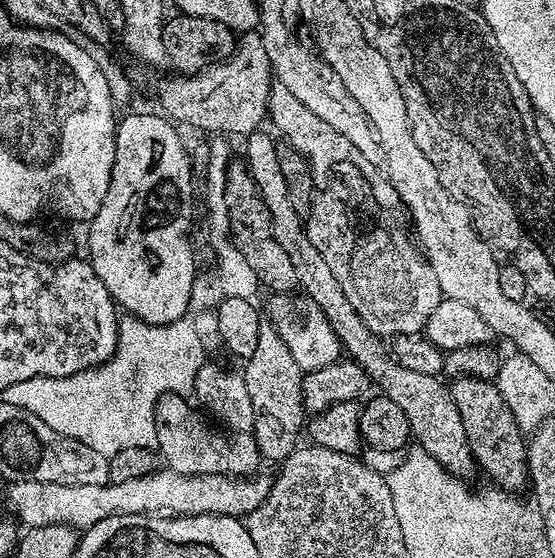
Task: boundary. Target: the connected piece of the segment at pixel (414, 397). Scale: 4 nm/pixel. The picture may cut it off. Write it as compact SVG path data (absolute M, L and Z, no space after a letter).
M264 130L248 133L243 141L245 144L242 160L248 165L248 172L254 178L258 195L262 202L266 202L266 210L270 210L274 239L278 246L282 246L282 250L286 250L286 258L290 258L290 263L294 266L297 285L301 289L304 287L304 294L323 310L324 316L332 323L333 330L340 337L347 355L355 360L358 366L362 366L362 370L366 370L369 381L374 382L375 387L376 384L380 387L377 388L379 395L390 398L390 402L396 403L402 409L402 414L406 414L406 422L410 422L412 440L418 447L430 454L434 462L438 462L452 475L467 477L467 472L474 468L474 461L451 387L440 376L421 374L418 370L410 370L410 366L399 364L395 355L380 345L381 337L372 332L370 326L366 326L366 322L351 308L328 263L325 263L325 259L307 238L305 221L298 214L294 214L294 206L290 206L286 178L282 178L281 153L276 152L277 141L269 136Z

